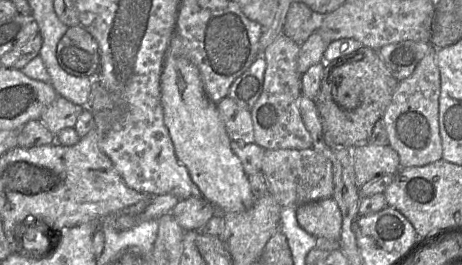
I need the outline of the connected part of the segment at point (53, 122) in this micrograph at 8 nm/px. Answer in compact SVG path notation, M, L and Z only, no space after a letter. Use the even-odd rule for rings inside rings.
M58 95L43 109L40 120L49 131L57 135L66 127L74 127L85 107Z

